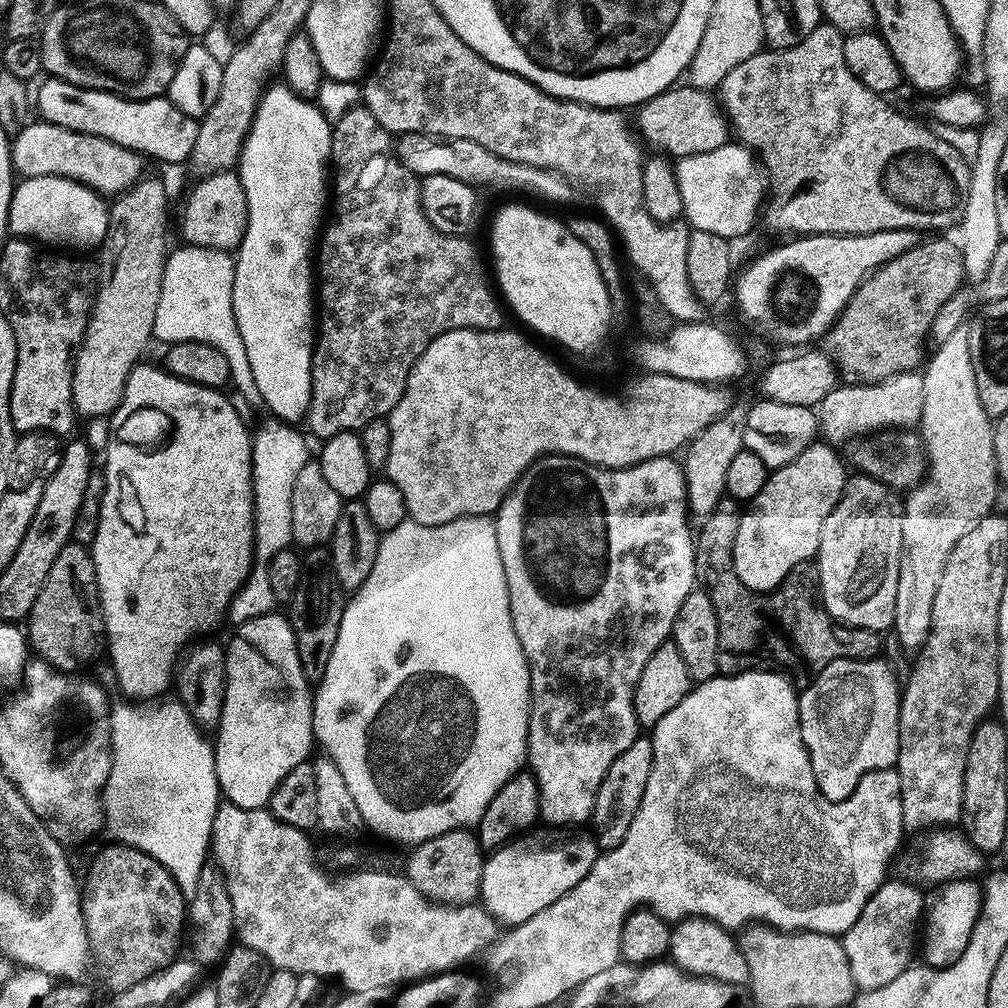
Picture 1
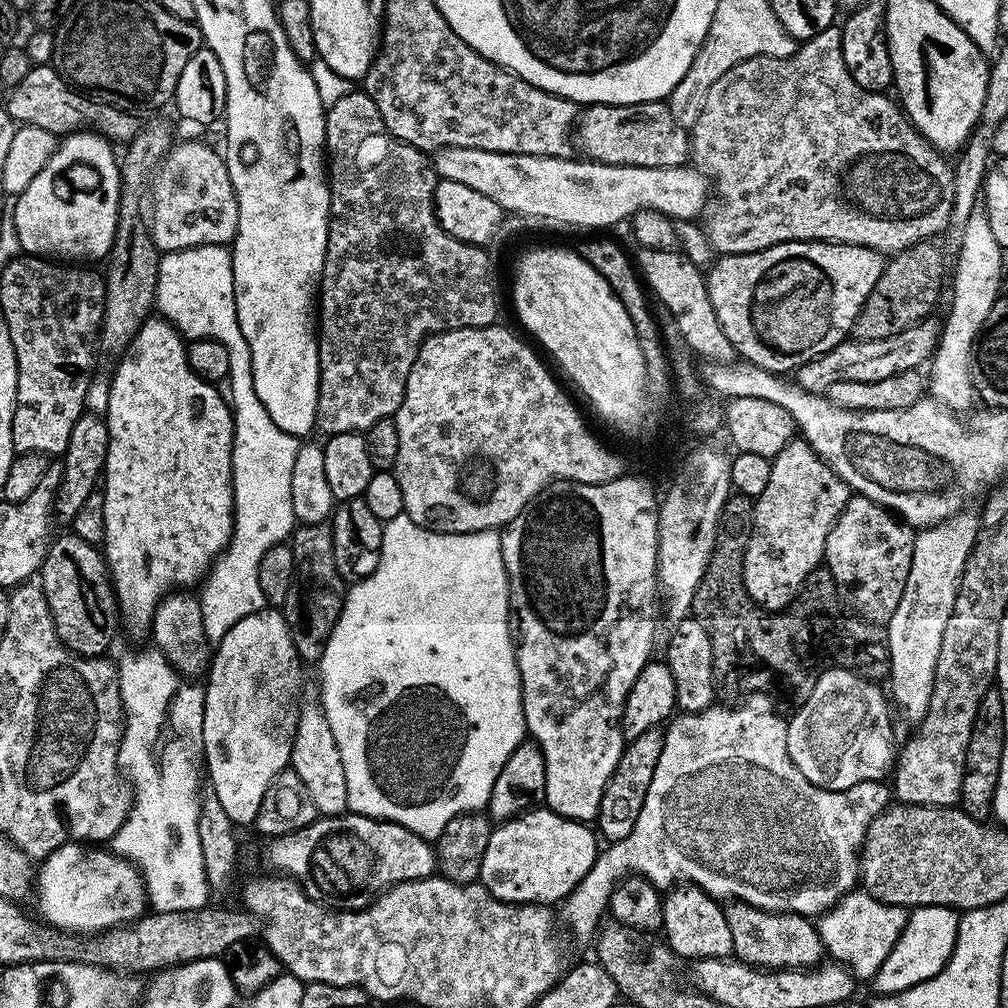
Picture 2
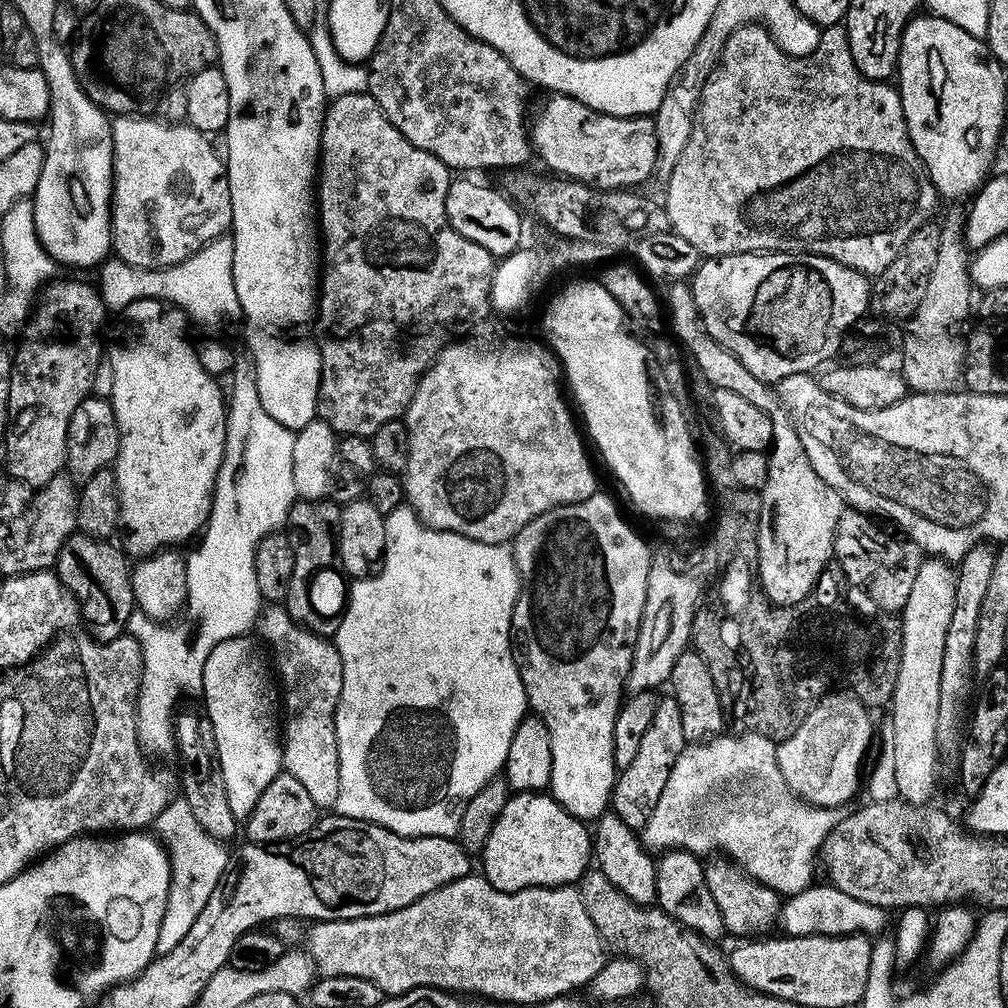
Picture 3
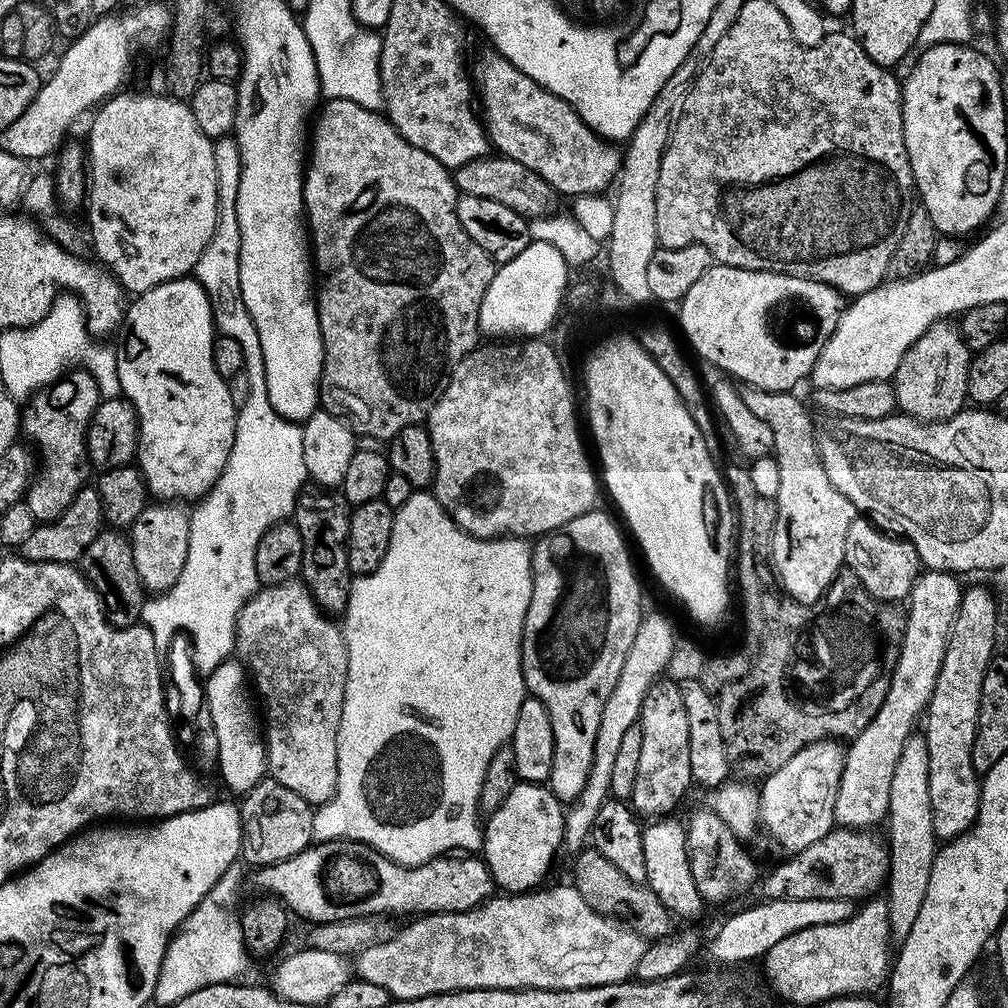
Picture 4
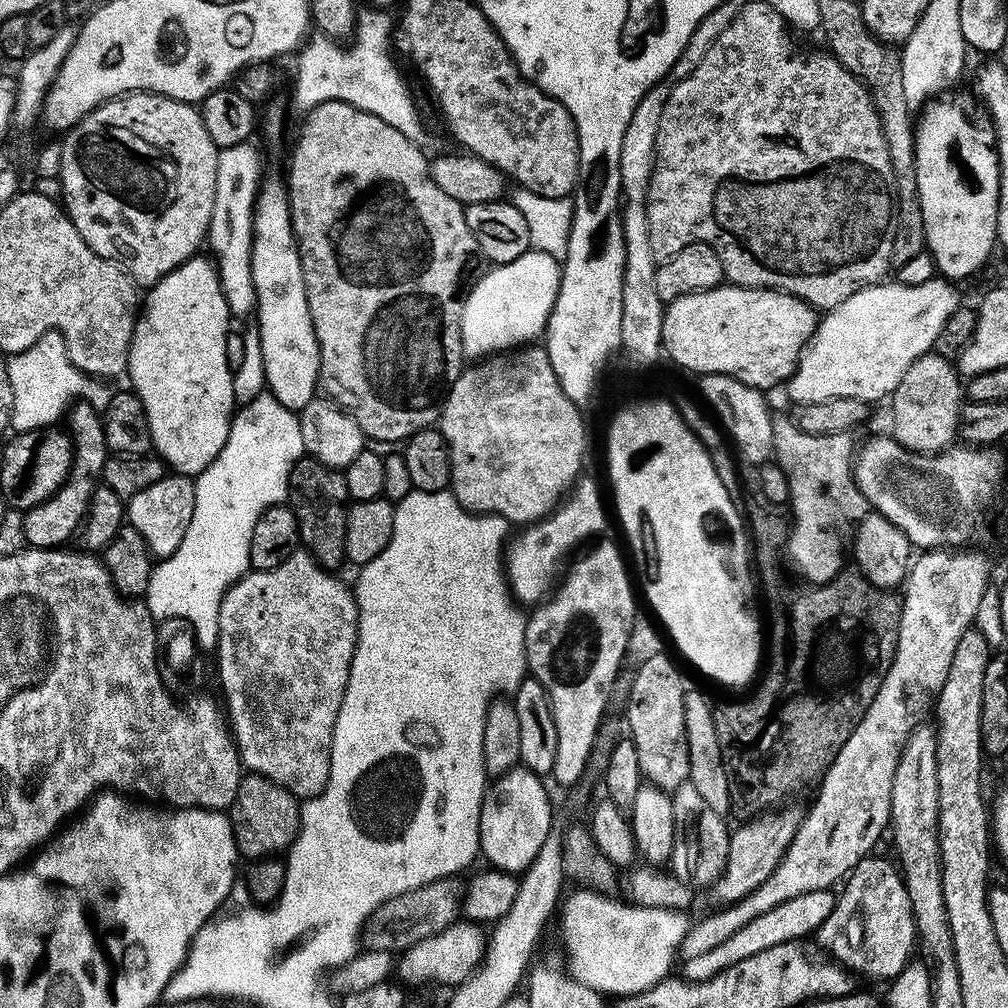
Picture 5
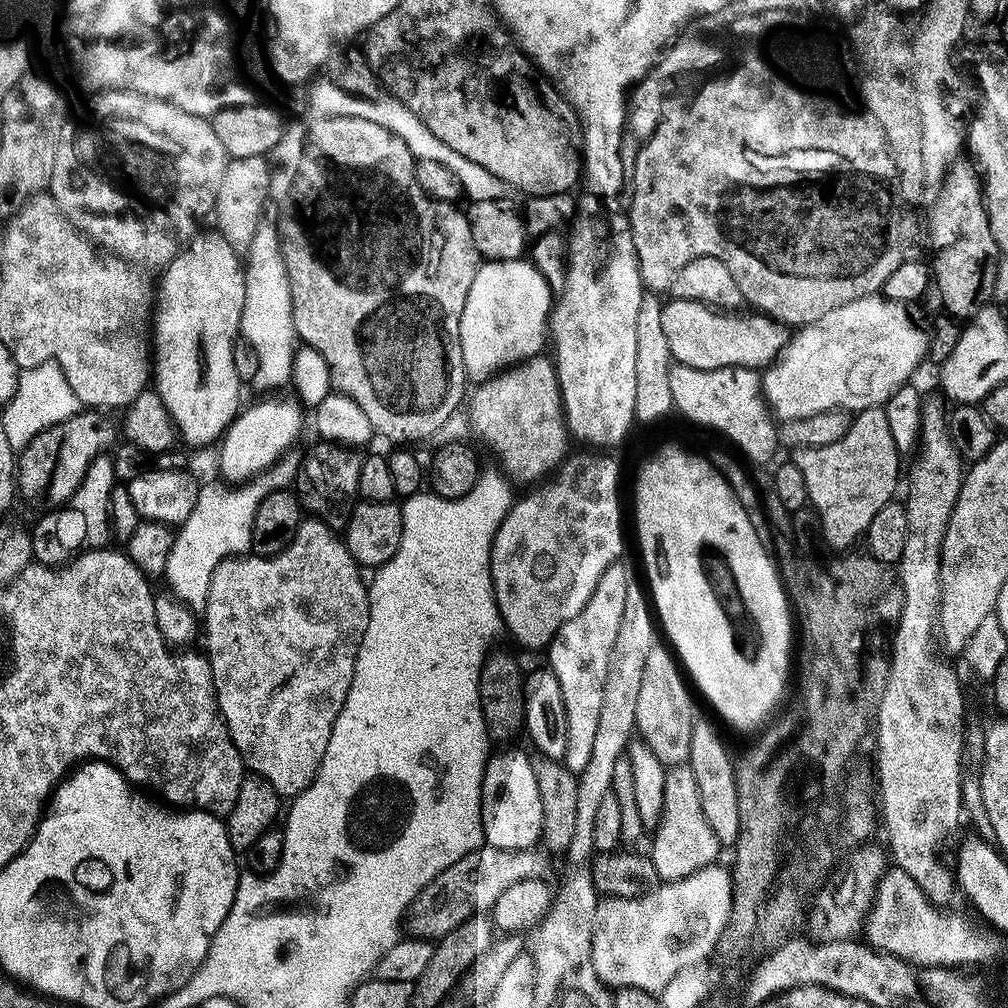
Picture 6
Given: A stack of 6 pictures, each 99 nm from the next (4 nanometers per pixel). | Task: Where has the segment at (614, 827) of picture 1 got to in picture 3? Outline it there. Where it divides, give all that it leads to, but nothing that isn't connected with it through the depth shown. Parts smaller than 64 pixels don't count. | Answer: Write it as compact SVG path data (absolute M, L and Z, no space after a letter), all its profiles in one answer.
M671 698L657 699L654 722L646 729L646 735L638 745L638 754L634 754L630 766L619 769L616 784L612 787L611 811L616 812L618 818L626 822L626 826L634 830L646 826L650 814L654 814L654 806L658 806L658 798L662 798L662 788L666 786L666 778L670 778L670 770L685 746L682 710L678 710L678 702Z

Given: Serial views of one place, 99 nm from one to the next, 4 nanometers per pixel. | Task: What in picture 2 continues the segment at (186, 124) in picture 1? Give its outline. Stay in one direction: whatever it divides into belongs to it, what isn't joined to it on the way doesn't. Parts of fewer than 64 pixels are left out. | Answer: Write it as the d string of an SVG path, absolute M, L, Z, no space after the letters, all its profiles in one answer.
M46 64L33 66L30 74L26 74L26 78L22 78L22 82L14 85L7 95L8 115L17 125L38 126L38 130L46 130L57 138L63 138L70 132L79 132L87 126L113 142L119 142L119 140L128 142L138 129L135 115L119 112L109 104L96 103L95 100L69 86L55 68Z

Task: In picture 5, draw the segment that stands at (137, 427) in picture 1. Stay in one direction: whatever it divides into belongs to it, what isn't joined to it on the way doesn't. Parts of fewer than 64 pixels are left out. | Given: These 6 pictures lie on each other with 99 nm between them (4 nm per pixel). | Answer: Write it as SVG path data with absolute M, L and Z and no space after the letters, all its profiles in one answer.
M207 255L191 256L170 274L147 289L142 311L136 317L128 351L127 379L132 379L131 391L142 402L150 430L155 455L173 473L197 477L218 458L226 446L236 404L232 389L233 369L226 362L226 338L230 331L230 313L220 284L217 266Z

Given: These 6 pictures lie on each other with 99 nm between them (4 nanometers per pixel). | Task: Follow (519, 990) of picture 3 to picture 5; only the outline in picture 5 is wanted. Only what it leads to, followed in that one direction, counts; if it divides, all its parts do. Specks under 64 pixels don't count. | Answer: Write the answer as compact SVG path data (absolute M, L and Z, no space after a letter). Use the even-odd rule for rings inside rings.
M580 891L584 892L574 893L562 904L569 975L605 997L619 998L645 992L671 973L672 955L677 955L690 927L687 911L637 908L623 899L612 900L616 898L603 892ZM457 922L446 930L418 942L407 948L398 960L398 976L405 985L408 984L452 984L459 986L472 977L480 967L486 947L486 932L475 922Z

